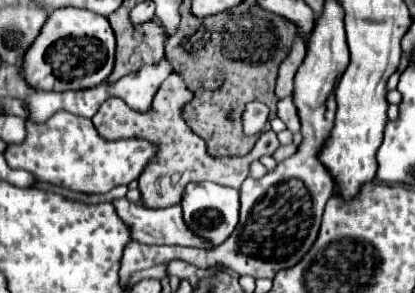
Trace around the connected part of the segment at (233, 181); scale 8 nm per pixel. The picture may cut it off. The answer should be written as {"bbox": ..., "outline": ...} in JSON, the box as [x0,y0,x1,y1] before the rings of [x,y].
{"bbox":[93,74,279,208],"outline":[[[171,74],[157,91],[151,112],[147,112],[147,114],[135,112],[123,100],[109,98],[101,104],[99,112],[93,116],[93,124],[103,138],[133,138],[135,136],[135,138],[143,138],[159,148],[157,156],[151,158],[151,162],[145,166],[143,174],[139,176],[141,200],[147,208],[167,208],[167,206],[179,204],[183,198],[183,190],[189,182],[209,180],[209,182],[217,182],[223,186],[239,188],[243,184],[243,180],[247,178],[249,164],[253,160],[259,160],[263,154],[273,154],[275,148],[279,146],[275,132],[269,130],[259,136],[257,144],[253,146],[253,150],[247,156],[211,158],[207,154],[205,142],[181,118],[181,108],[191,98],[193,98],[193,92],[187,90],[183,78],[177,74]]]}

